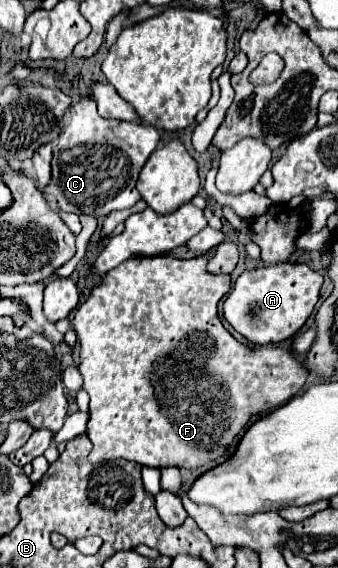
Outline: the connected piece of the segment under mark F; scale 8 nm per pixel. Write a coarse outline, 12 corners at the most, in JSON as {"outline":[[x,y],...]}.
{"outline":[[209,255],[75,311],[101,461],[195,469],[309,371],[217,313]]}

